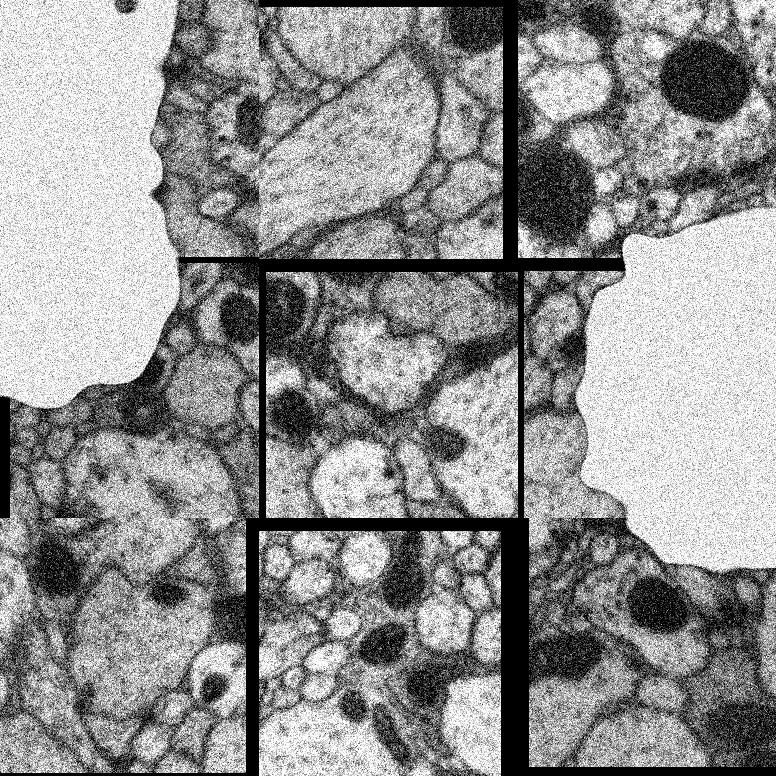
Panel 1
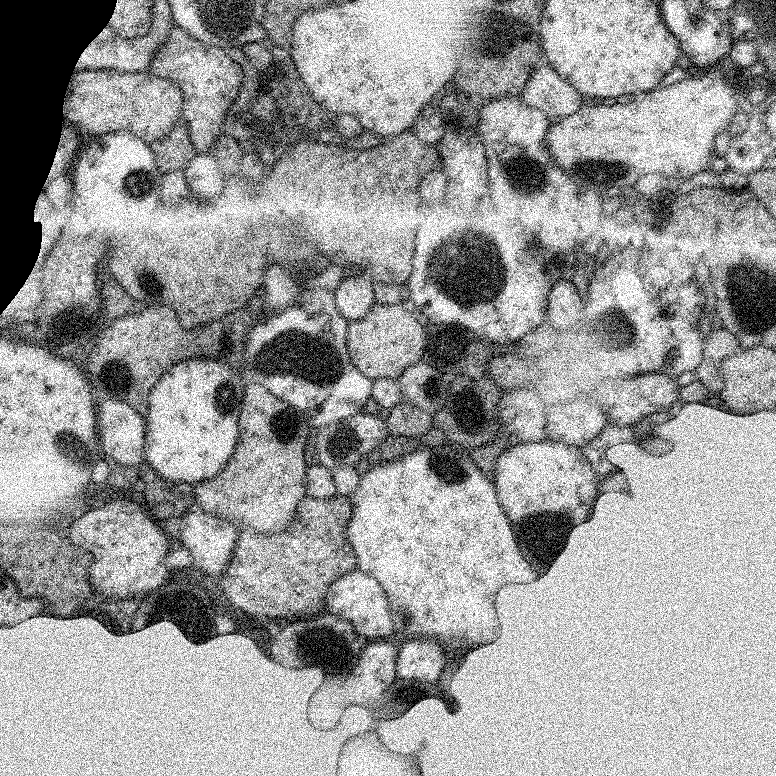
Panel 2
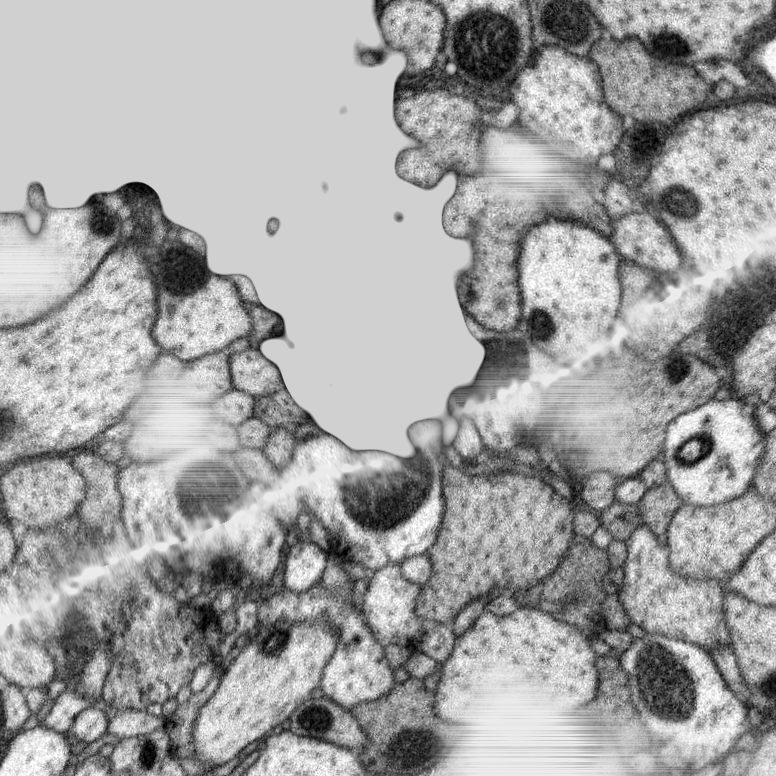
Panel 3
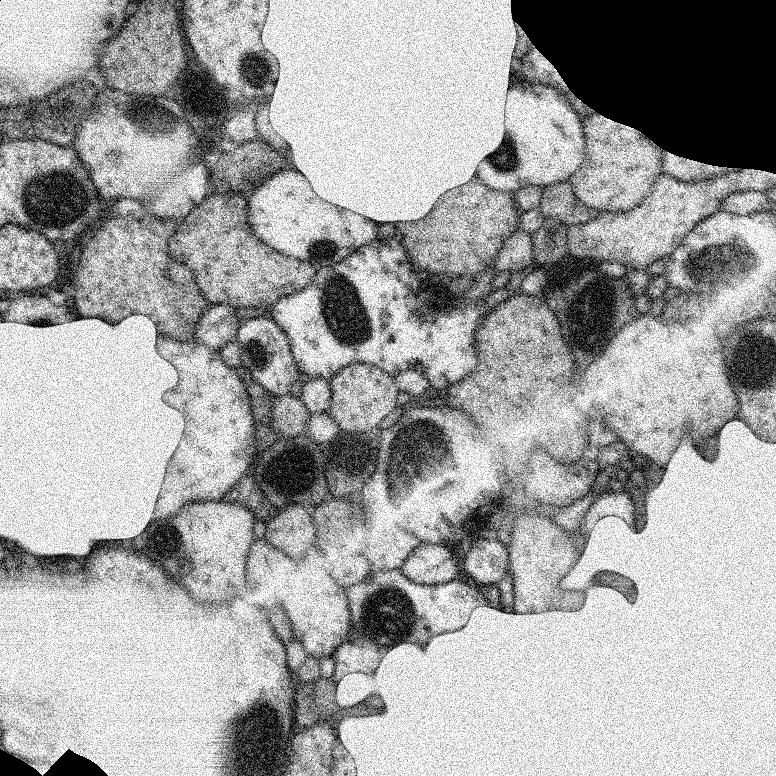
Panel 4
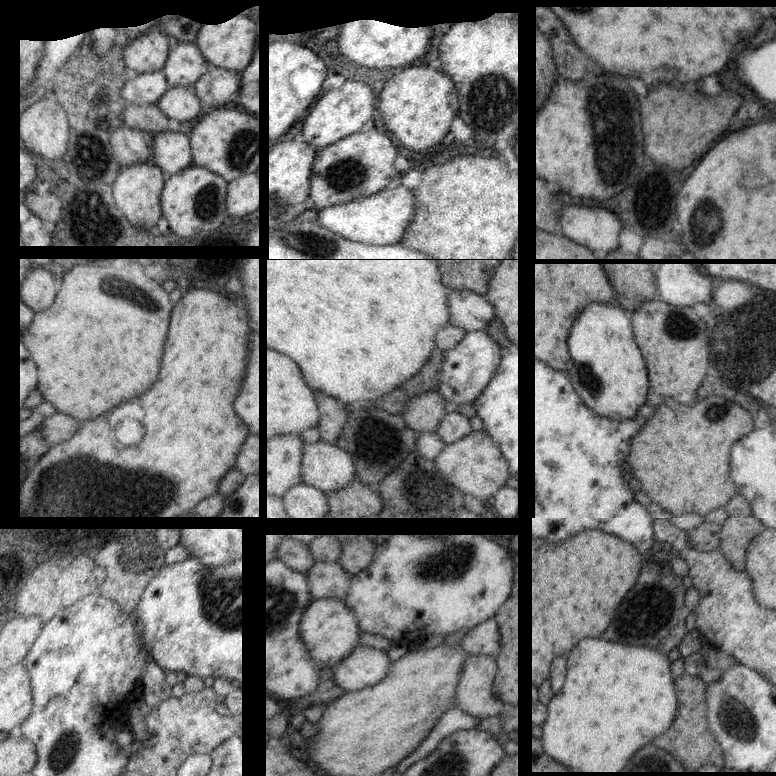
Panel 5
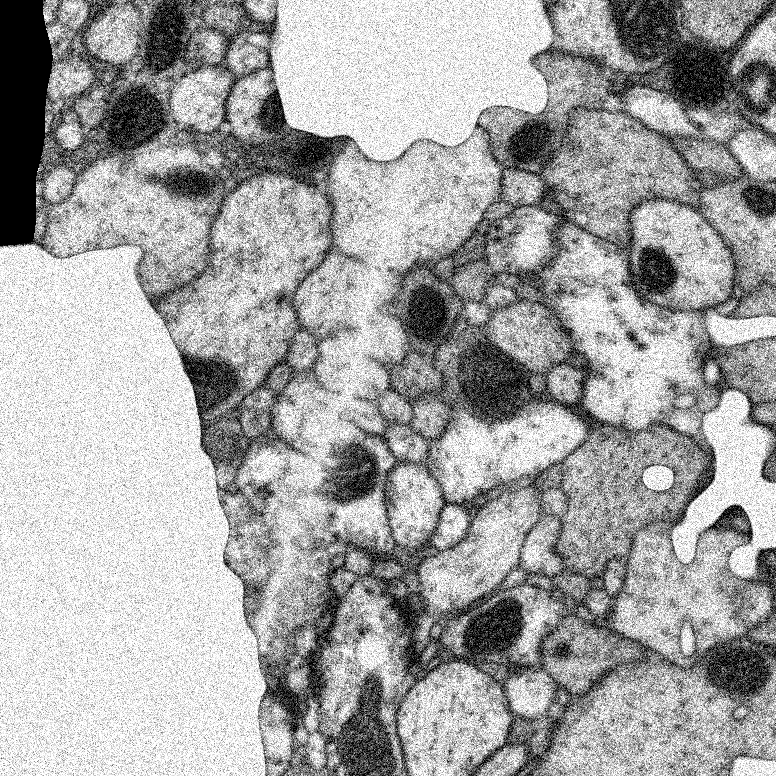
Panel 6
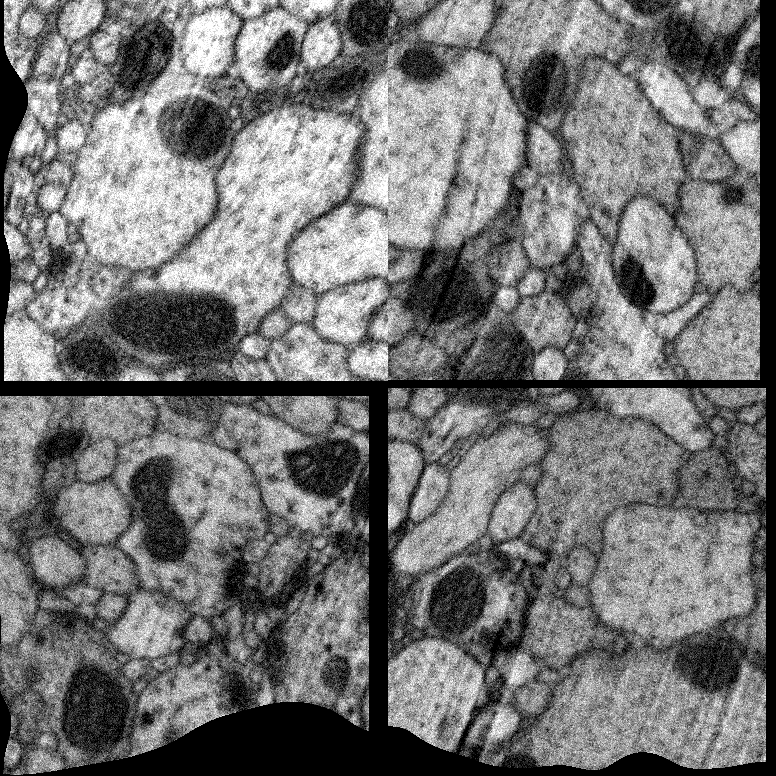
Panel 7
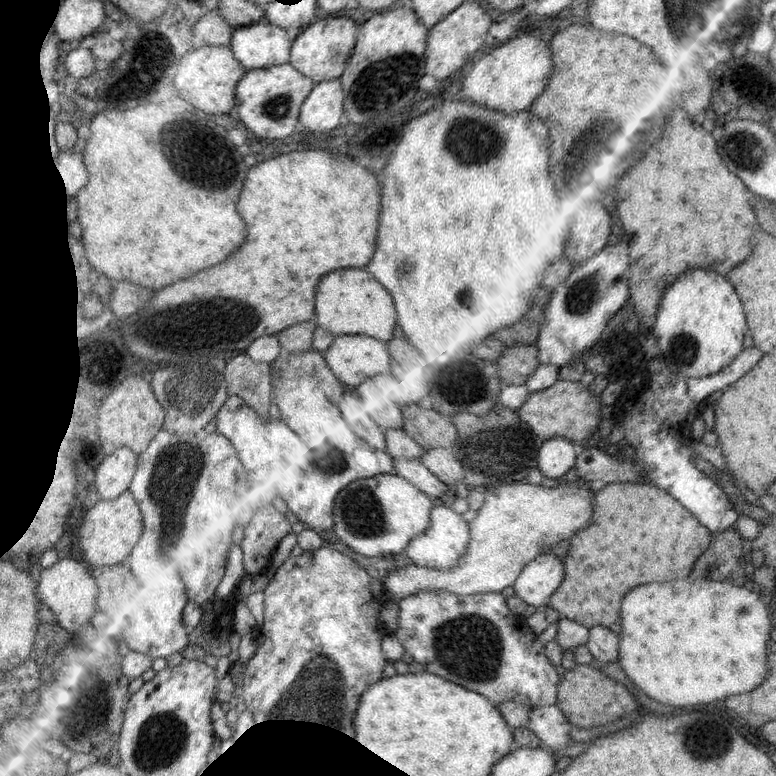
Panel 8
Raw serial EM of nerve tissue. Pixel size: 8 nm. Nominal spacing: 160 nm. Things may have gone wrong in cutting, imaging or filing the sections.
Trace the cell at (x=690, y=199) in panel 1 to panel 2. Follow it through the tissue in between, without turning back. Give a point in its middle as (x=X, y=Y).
(x=772, y=187)

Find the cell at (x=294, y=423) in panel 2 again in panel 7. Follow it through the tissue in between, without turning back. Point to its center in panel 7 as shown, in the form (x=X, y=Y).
(x=618, y=139)

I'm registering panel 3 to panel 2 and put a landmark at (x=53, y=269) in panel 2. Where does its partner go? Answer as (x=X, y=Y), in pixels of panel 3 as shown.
(x=771, y=346)

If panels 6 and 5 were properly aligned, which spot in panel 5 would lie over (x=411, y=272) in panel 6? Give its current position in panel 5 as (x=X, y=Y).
(x=367, y=407)

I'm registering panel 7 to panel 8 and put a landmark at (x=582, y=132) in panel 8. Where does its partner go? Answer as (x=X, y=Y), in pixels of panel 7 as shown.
(x=539, y=58)

